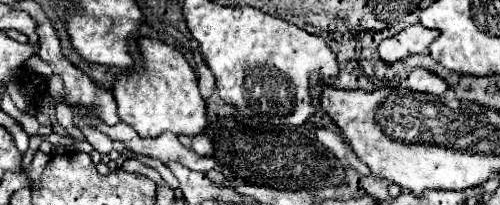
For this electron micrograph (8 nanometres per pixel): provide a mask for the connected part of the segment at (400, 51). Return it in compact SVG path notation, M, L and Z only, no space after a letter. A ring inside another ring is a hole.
M416 23L416 25L402 29L394 37L384 39L382 45L378 47L378 53L386 63L394 63L394 61L410 57L414 53L424 53L436 37L438 37L436 31L426 29L424 25Z

